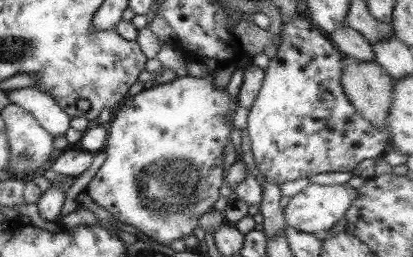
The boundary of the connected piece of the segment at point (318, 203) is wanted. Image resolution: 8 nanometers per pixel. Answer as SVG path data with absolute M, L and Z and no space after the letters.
M309 183L302 191L294 194L283 208L285 225L302 233L324 233L344 217L350 203L356 199L356 190L348 184L317 185Z

